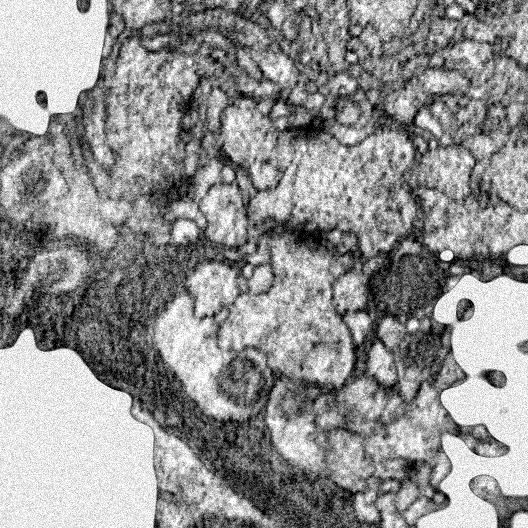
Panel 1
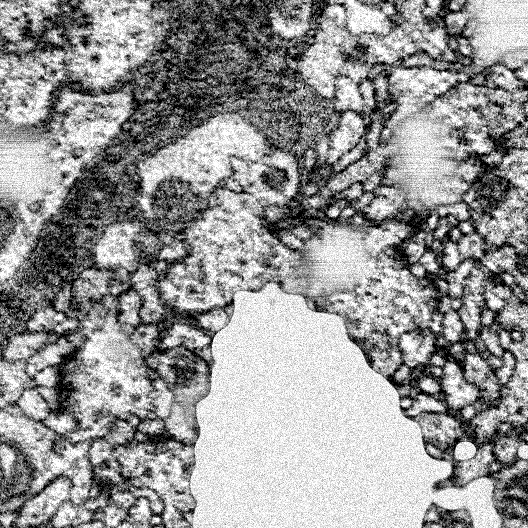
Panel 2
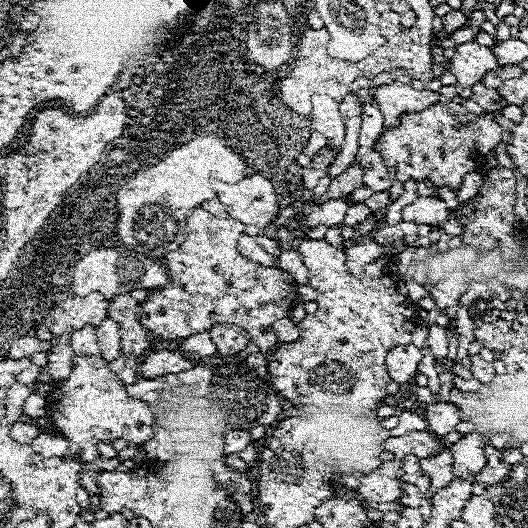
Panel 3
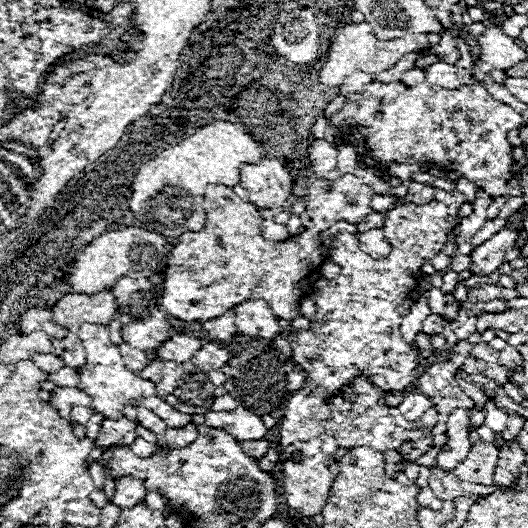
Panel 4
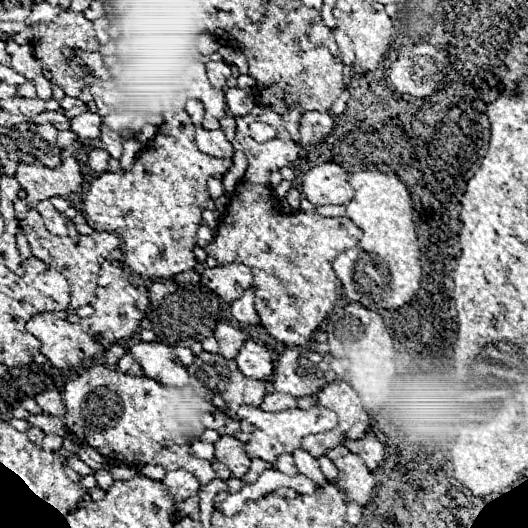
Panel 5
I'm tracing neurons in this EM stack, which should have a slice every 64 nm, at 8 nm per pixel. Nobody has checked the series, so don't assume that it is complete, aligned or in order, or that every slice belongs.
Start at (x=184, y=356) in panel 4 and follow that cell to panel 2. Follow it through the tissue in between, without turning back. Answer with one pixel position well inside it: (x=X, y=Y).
(x=179, y=335)

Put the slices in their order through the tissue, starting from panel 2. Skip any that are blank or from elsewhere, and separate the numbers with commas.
2, 3, 1, 4, 5

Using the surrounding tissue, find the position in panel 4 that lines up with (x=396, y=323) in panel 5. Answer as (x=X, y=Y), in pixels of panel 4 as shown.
(x=117, y=219)

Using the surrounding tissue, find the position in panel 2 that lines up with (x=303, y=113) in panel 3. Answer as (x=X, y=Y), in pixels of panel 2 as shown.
(x=324, y=92)

